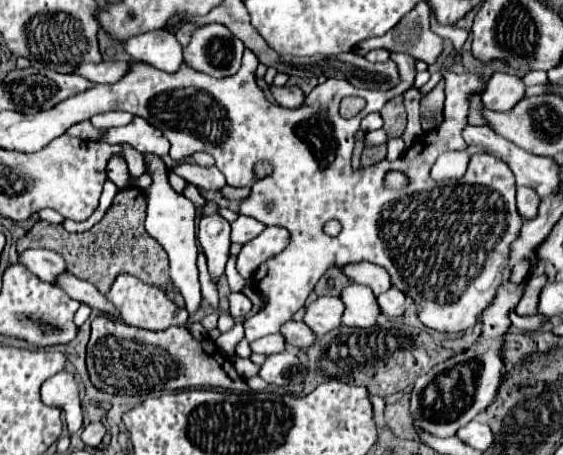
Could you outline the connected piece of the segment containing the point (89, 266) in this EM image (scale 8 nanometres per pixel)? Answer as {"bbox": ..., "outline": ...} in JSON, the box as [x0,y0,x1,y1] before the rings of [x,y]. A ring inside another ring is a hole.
{"bbox":[17,186,185,308],"outline":[[[131,186],[127,190],[117,192],[111,208],[103,216],[99,224],[95,224],[91,230],[83,234],[71,234],[63,226],[49,224],[45,220],[39,220],[23,238],[17,240],[17,252],[25,252],[29,248],[47,248],[59,252],[67,260],[67,270],[81,278],[89,280],[97,286],[101,294],[107,294],[109,286],[113,284],[113,278],[117,274],[133,274],[141,278],[145,284],[159,286],[165,290],[165,294],[181,308],[185,308],[185,300],[181,298],[179,290],[173,286],[169,278],[169,260],[161,244],[157,244],[147,232],[145,232],[145,192]]]}

